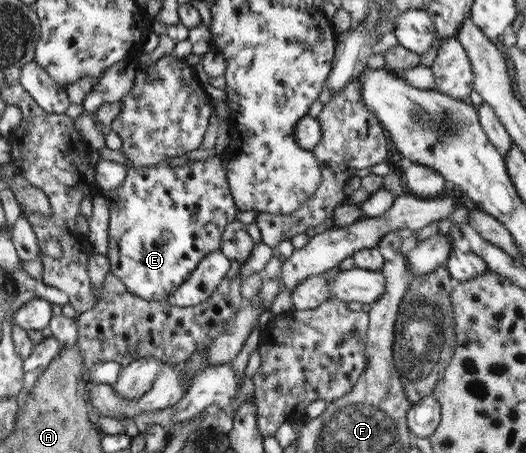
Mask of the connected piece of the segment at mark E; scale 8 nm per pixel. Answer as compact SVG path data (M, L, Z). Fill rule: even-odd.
M212 155L207 161L188 161L187 165L182 167L177 166L175 169L171 169L167 165L157 165L140 169L128 167L127 178L122 183L122 186L102 194L109 202L109 242L107 255L107 258L110 260L109 273L121 279L122 283L126 285L127 291L146 301L169 301L170 297L177 291L177 288L186 283L190 275L196 271L204 257L221 248L223 232L227 229L227 225L232 224L232 221L236 219L235 199L232 199L233 193L230 193L230 187L228 187L229 182L226 179L226 169L222 167L221 160L220 156Z

